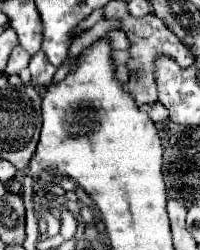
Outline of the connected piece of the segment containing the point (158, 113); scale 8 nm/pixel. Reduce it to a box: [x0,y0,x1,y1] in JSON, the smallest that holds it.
[142,101,168,123]

